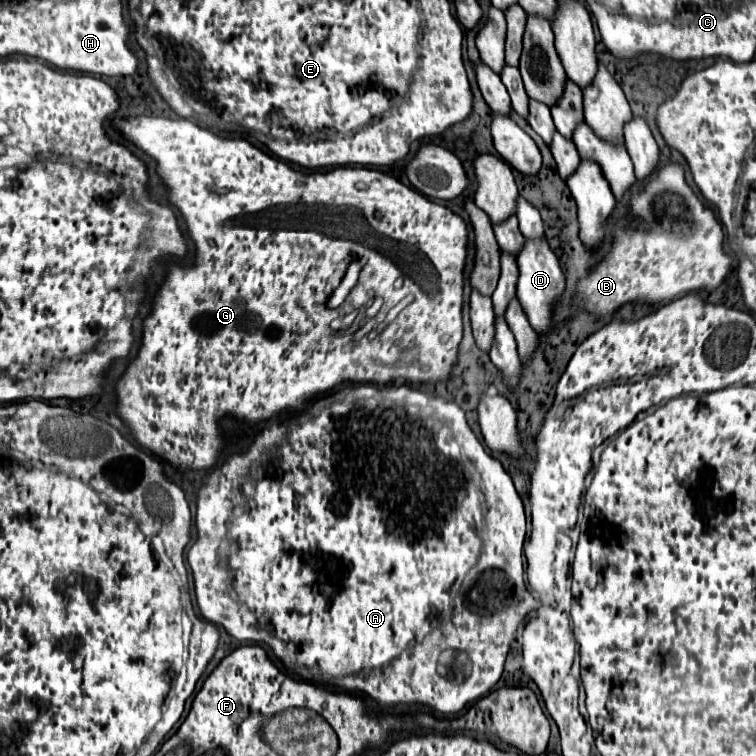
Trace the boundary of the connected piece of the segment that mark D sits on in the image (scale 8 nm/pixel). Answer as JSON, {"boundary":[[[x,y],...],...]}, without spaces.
{"boundary":[[[527,238],[517,254],[517,268],[519,268],[519,280],[517,280],[519,302],[523,304],[523,310],[527,312],[527,318],[531,320],[535,332],[547,332],[553,314],[551,302],[565,290],[565,276],[559,268],[559,260],[551,252],[545,238]]]}

